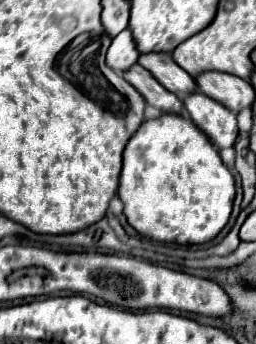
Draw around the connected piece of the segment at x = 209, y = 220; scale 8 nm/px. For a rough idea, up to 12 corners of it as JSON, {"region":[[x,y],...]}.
{"region":[[183,116],[145,120],[119,198],[143,236],[211,242],[235,180]]}

